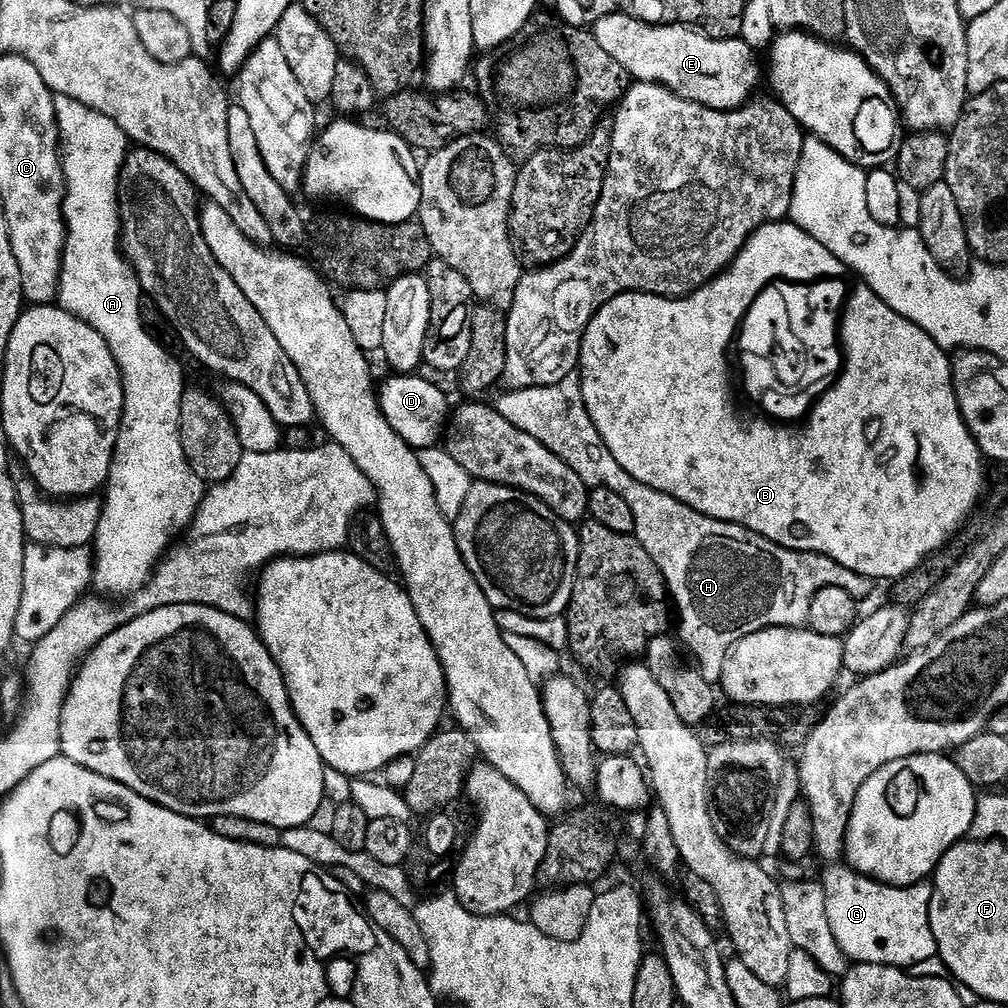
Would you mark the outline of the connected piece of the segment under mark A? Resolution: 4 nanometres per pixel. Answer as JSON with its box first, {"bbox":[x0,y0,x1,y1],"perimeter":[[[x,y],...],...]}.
{"bbox":[56,94,206,598],"perimeter":[[[63,94],[56,96],[56,125],[60,127],[66,189],[66,235],[64,257],[60,259],[58,304],[88,321],[108,339],[124,382],[124,411],[120,417],[120,433],[116,439],[116,453],[112,455],[112,469],[108,471],[108,483],[102,496],[101,520],[94,539],[92,583],[109,597],[130,598],[147,587],[168,549],[192,523],[204,500],[206,484],[192,469],[180,433],[180,411],[186,389],[184,372],[179,362],[144,329],[144,320],[140,317],[140,278],[122,251],[120,172],[130,151],[128,135],[105,112]]]}

